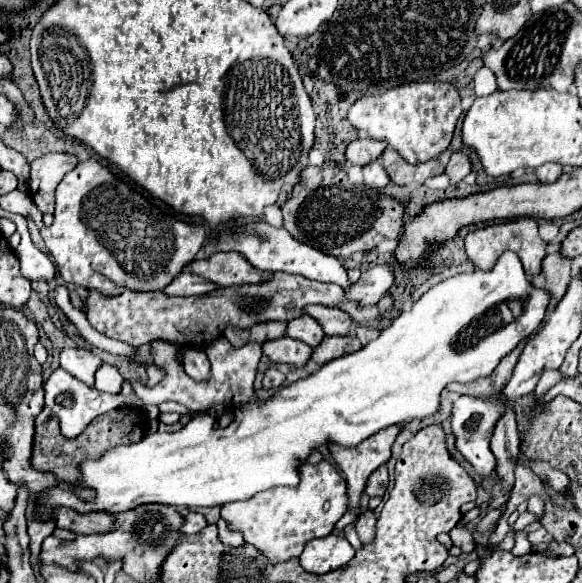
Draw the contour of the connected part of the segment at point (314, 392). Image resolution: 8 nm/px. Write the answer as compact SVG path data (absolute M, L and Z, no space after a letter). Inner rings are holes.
M504 252L488 272L474 270L432 286L410 310L394 318L376 340L368 342L358 352L326 362L310 376L282 386L282 390L268 400L238 404L234 420L226 428L214 426L213 418L196 416L178 432L166 432L160 428L146 434L136 444L118 446L116 450L108 450L100 460L84 462L80 468L80 484L96 488L96 500L84 502L74 498L72 490L56 486L40 496L40 518L48 518L48 514L58 506L68 506L78 512L100 510L110 514L130 510L144 502L186 508L224 506L236 500L250 500L258 492L276 486L296 486L300 482L300 466L304 466L308 456L320 446L340 444L344 448L354 448L388 426L406 426L412 420L432 416L438 412L440 394L450 382L472 382L490 376L498 362L540 326L546 306L548 294L528 282L520 258L514 252ZM512 300L522 302L520 316L514 316L508 308L508 302Z

